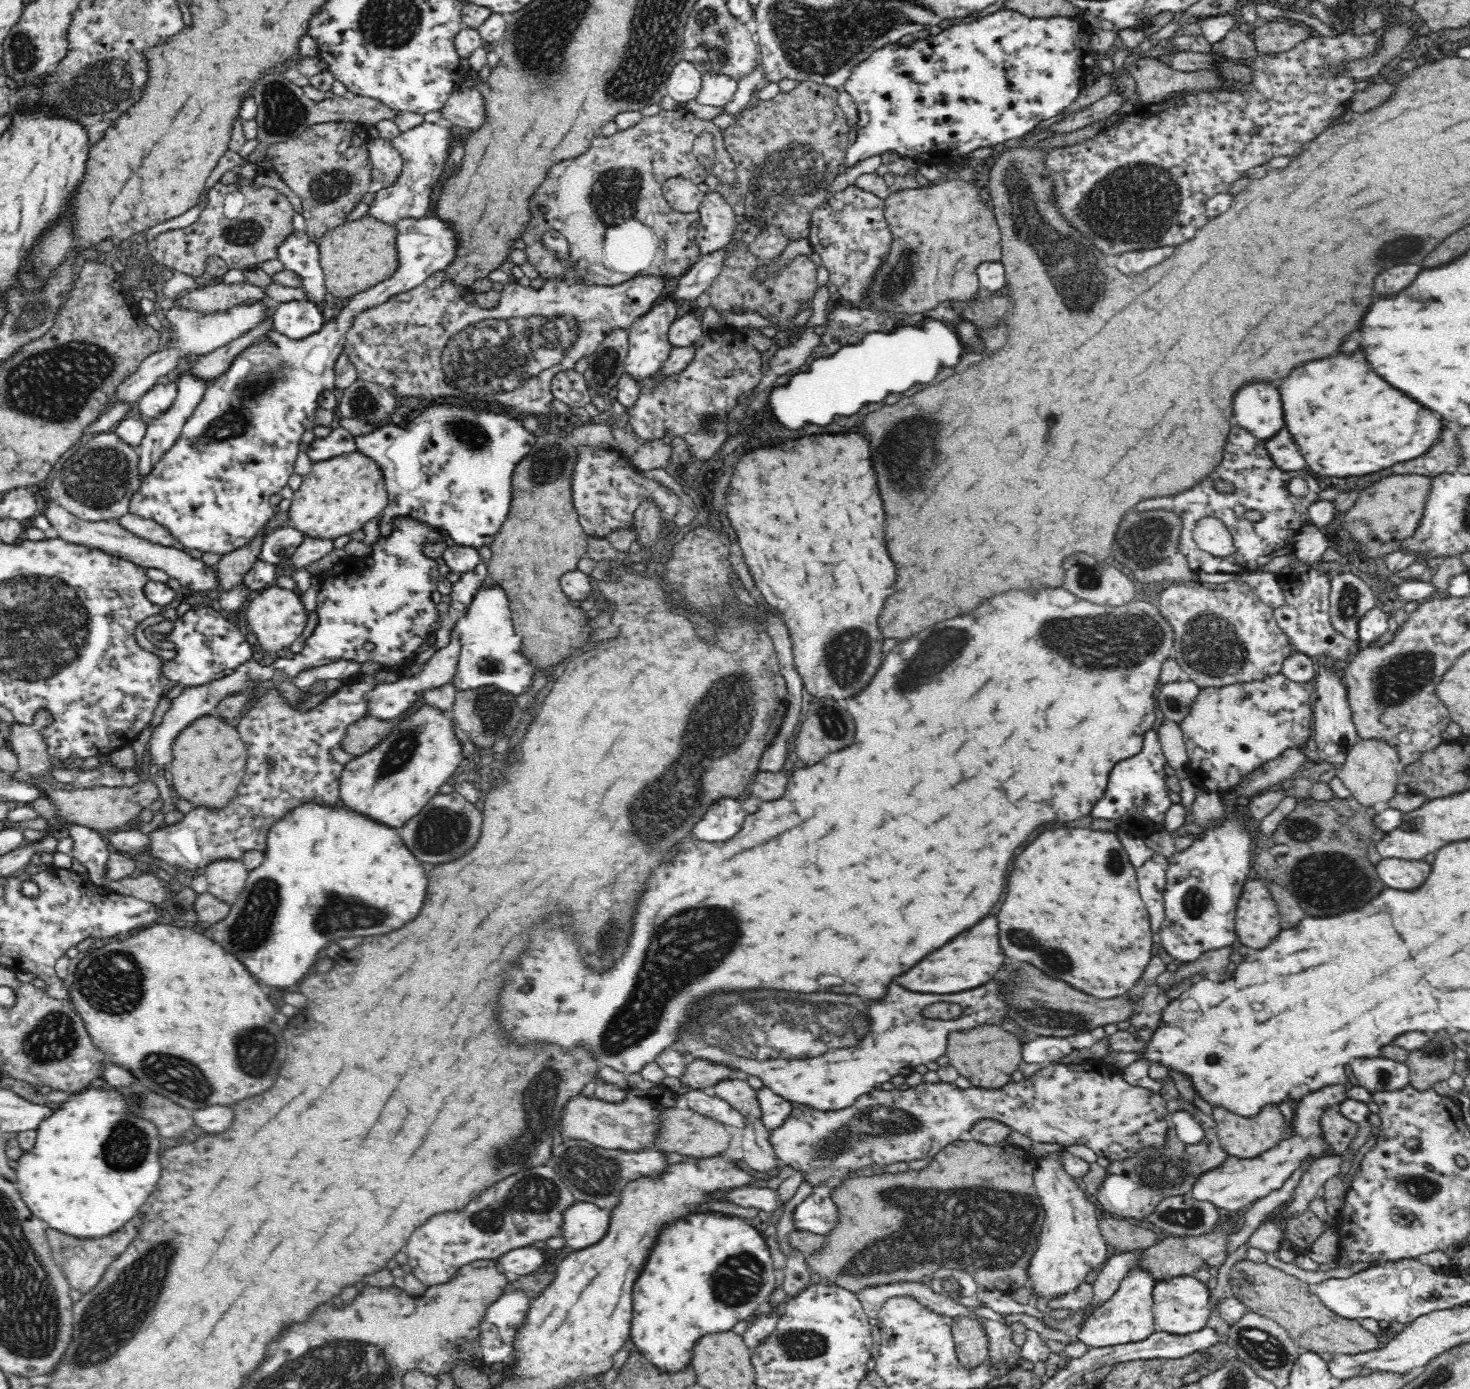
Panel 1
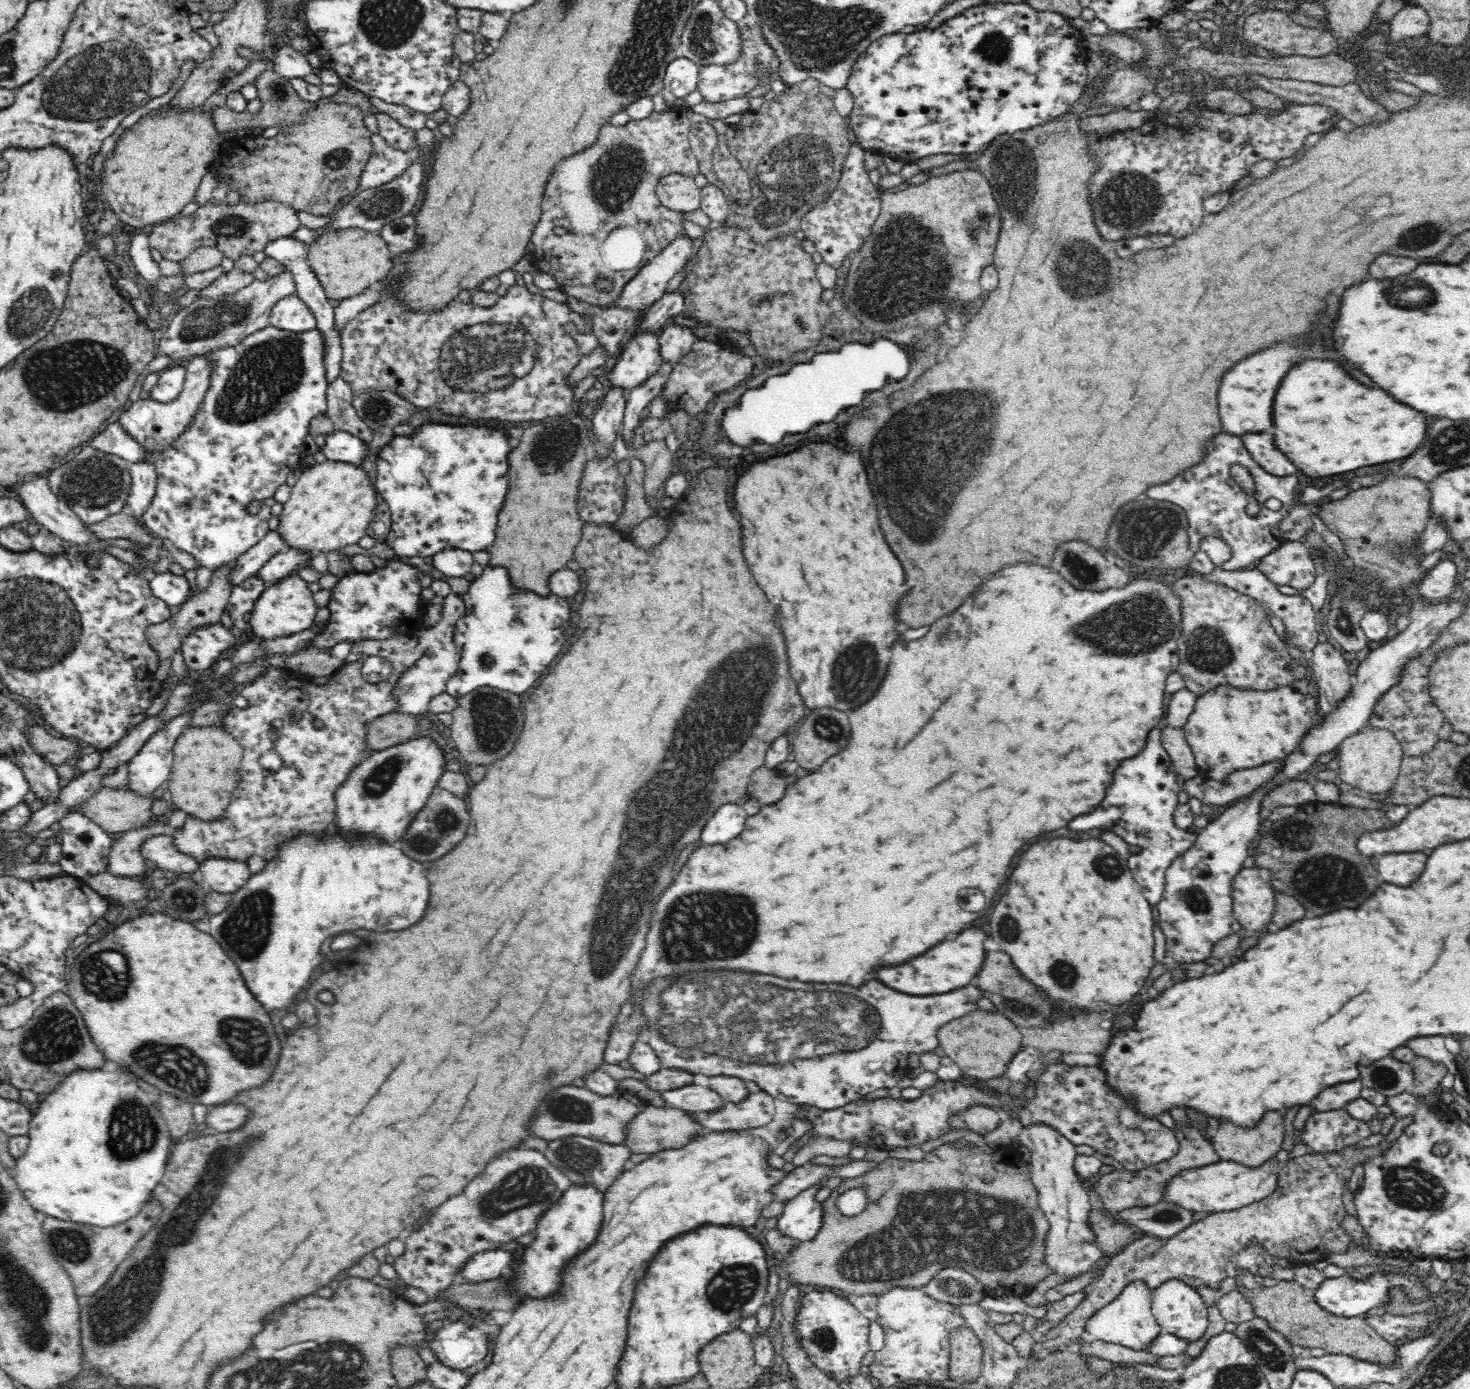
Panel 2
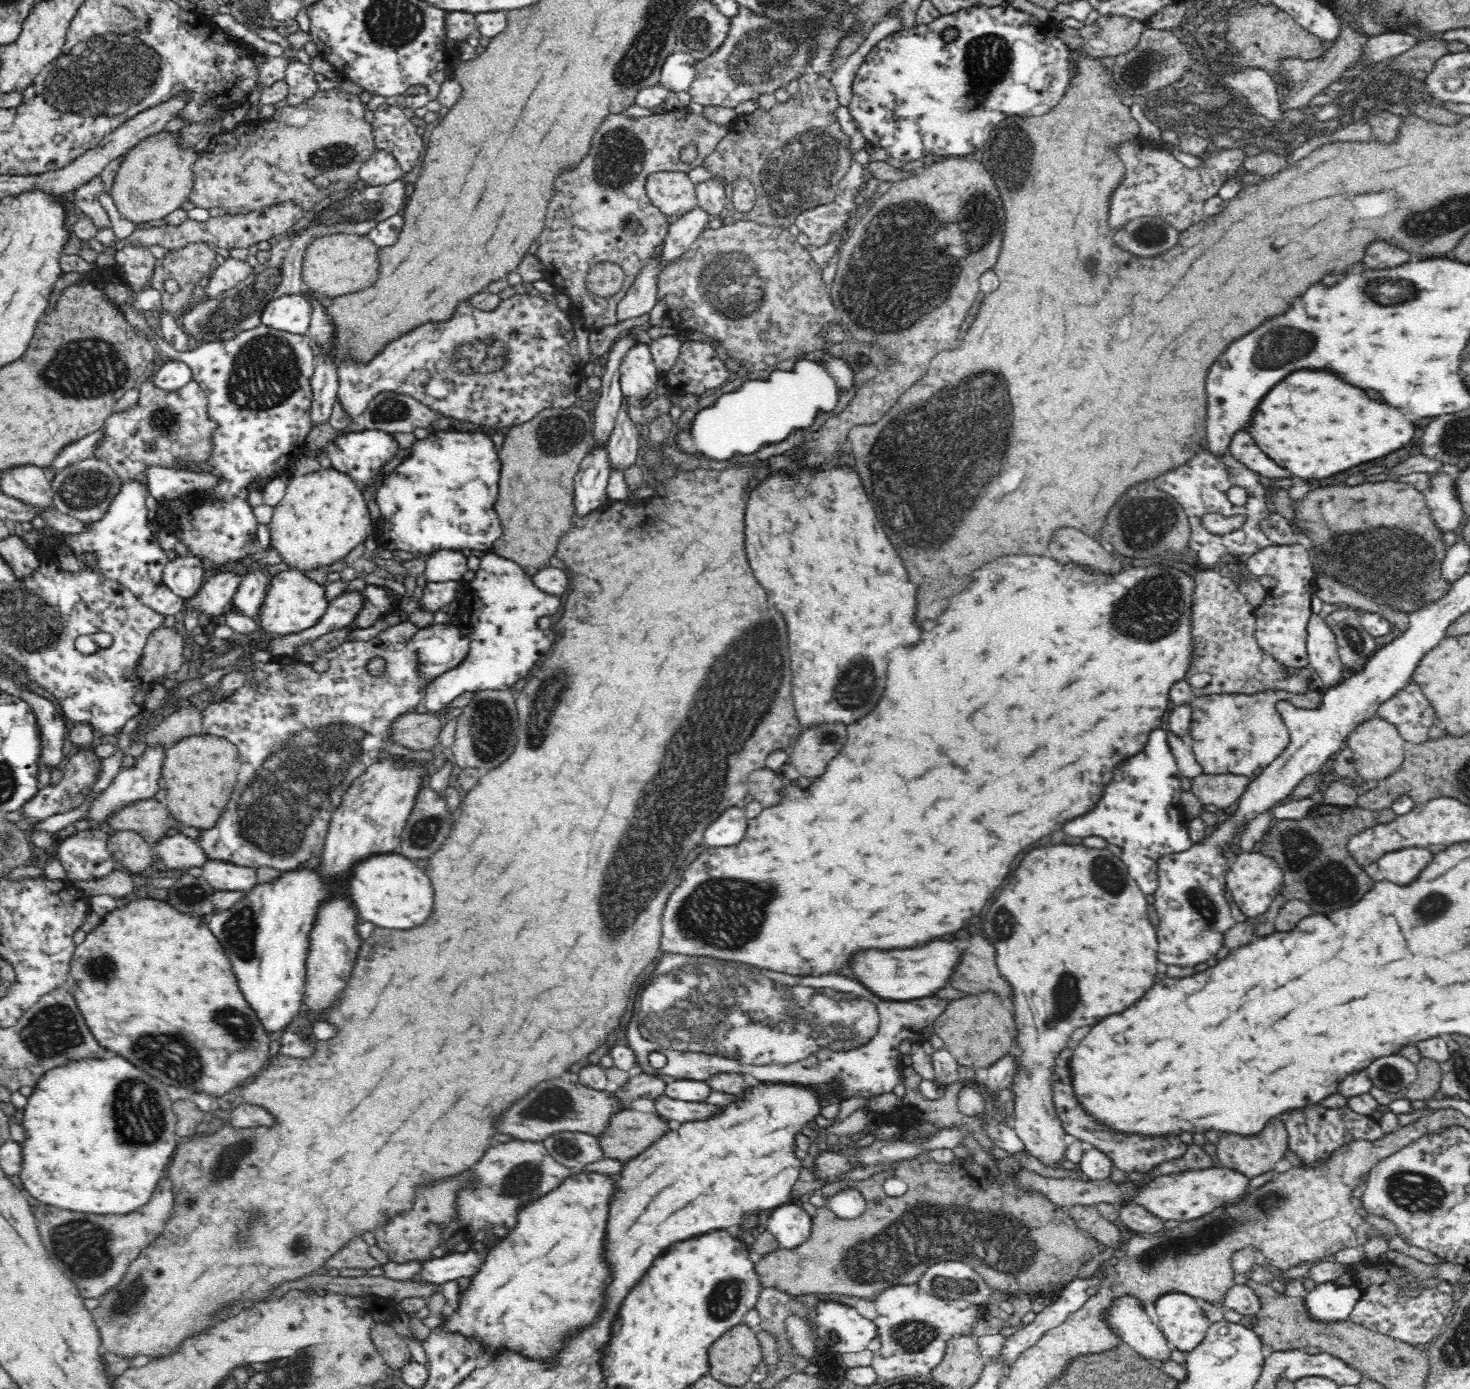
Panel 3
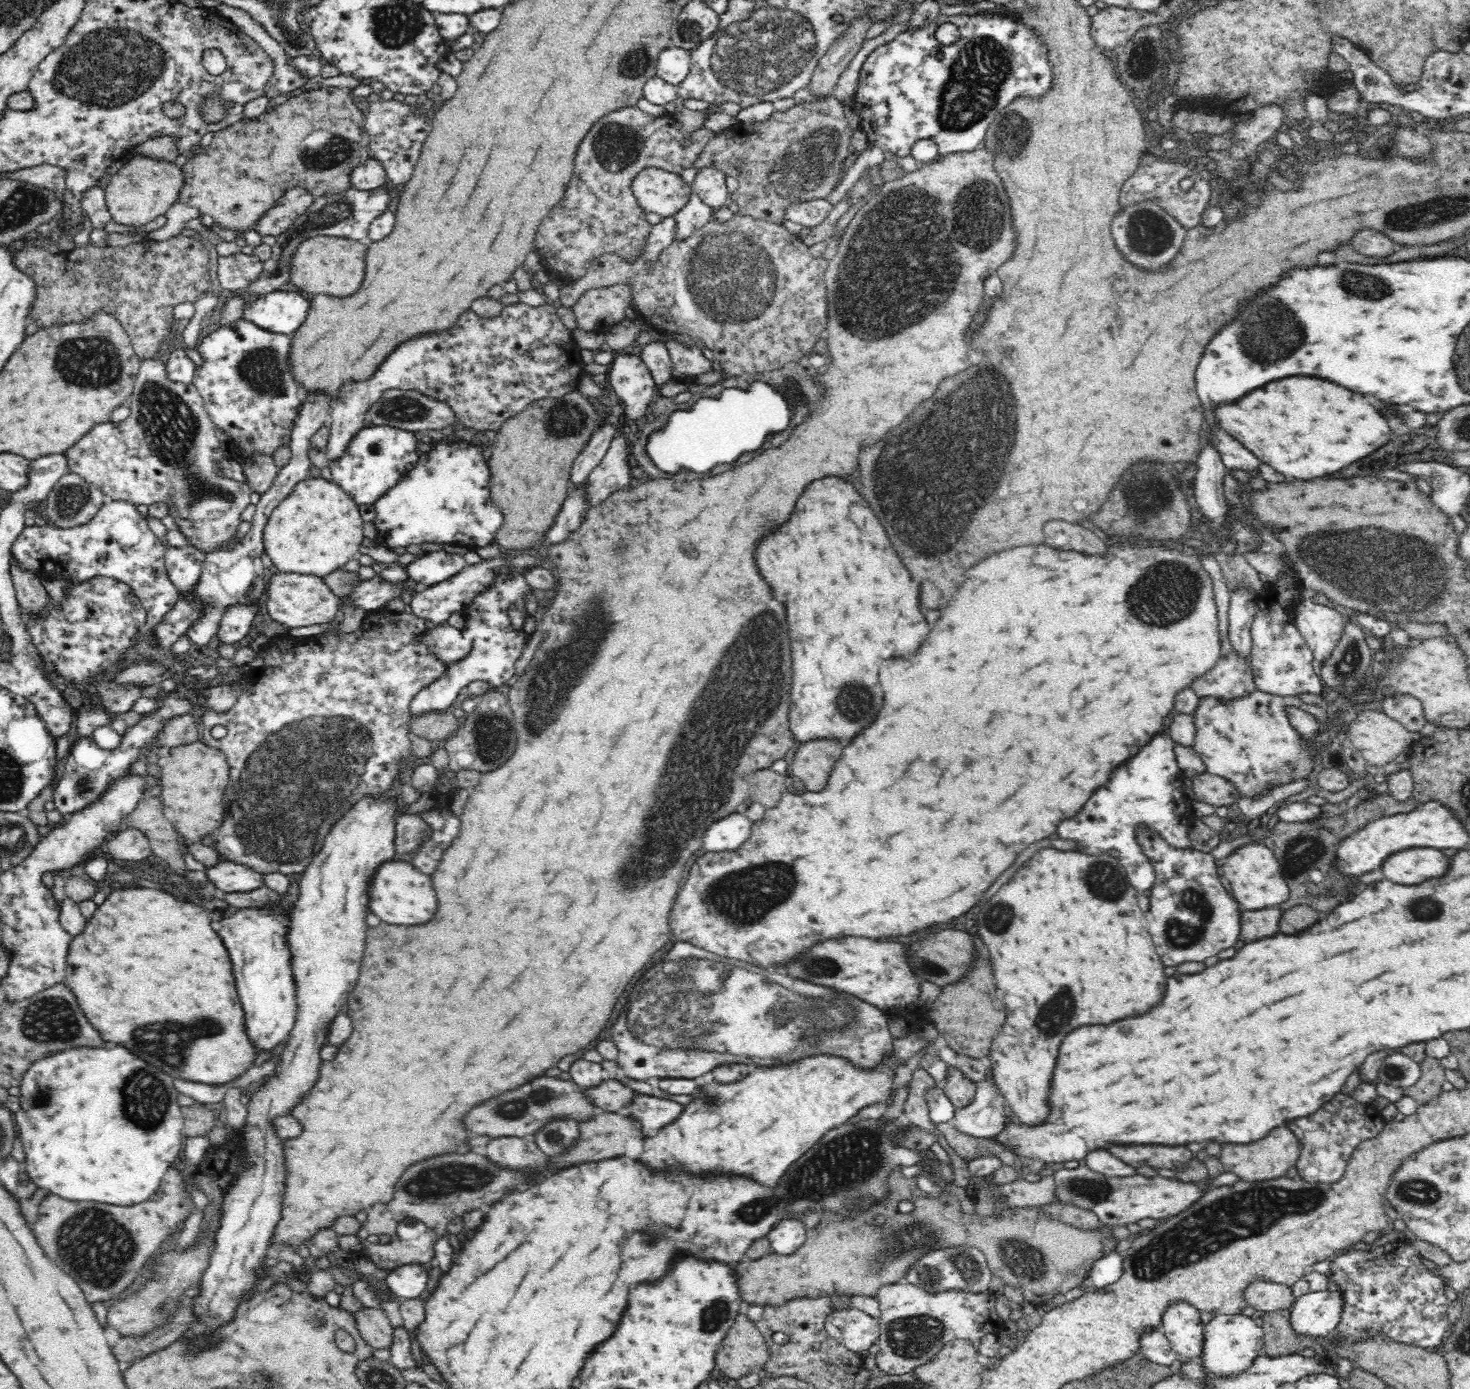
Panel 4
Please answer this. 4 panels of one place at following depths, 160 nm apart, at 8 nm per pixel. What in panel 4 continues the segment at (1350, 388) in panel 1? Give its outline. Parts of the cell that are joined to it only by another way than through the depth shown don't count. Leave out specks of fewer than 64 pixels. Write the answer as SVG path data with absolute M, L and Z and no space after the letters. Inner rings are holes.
M1296 376L1268 382L1230 404L1218 404L1214 410L1216 420L1222 422L1218 427L1286 480L1338 472L1378 450L1390 434L1384 418L1360 394L1320 382L1320 378Z

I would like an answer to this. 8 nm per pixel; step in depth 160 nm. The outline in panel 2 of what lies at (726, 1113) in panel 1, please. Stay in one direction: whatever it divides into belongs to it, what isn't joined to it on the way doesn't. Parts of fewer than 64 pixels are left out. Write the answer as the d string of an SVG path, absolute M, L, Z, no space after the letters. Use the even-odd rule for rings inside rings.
M699 1081L674 1090L665 1090L661 1095L666 1102L684 1112L714 1112L718 1108L724 1108L725 1102L722 1095Z

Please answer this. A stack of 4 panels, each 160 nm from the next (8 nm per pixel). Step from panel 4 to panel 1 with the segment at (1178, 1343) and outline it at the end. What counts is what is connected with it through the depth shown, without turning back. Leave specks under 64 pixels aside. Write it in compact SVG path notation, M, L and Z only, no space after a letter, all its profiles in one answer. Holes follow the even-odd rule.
M1176 1276L1155 1283L1151 1308L1155 1318L1155 1331L1186 1335L1203 1330L1211 1312L1208 1300L1207 1286L1193 1276Z

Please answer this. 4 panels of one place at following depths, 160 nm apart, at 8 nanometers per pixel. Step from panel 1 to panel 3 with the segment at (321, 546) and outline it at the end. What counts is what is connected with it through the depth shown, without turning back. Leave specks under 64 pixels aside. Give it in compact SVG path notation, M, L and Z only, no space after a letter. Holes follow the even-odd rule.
M257 566L251 568L232 598L233 611L248 618L258 616L267 596L272 573L272 569L261 570Z

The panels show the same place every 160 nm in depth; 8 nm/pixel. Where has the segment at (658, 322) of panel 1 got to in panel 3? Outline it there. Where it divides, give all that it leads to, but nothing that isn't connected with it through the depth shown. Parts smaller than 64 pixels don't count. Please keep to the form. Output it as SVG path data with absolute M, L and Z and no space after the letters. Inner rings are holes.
M634 344L630 350L627 350L620 359L620 368L618 368L618 371L619 383L624 398L637 401L638 404L643 404L646 401L646 396L648 396L650 392L656 390L656 384L658 384L658 371L656 371L656 366L651 357L648 344Z

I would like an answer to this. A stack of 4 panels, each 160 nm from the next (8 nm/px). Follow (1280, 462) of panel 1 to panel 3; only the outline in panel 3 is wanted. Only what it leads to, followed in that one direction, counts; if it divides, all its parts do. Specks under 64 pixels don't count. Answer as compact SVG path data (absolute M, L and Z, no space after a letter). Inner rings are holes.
M1237 430L1232 434L1228 452L1234 460L1266 478L1276 479L1286 476L1284 470L1280 470L1280 466L1276 462L1272 462L1270 458L1264 458L1264 454L1260 454L1256 450L1256 446L1252 446L1252 442L1248 442L1248 434L1244 434L1242 430Z

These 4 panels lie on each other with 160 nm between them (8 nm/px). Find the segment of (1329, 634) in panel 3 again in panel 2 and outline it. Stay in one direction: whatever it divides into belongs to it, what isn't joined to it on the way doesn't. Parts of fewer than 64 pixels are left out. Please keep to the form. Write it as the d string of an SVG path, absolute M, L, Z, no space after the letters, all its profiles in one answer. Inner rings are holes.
M1323 635L1308 655L1311 679L1318 690L1319 712L1326 716L1349 693L1350 668L1344 652Z

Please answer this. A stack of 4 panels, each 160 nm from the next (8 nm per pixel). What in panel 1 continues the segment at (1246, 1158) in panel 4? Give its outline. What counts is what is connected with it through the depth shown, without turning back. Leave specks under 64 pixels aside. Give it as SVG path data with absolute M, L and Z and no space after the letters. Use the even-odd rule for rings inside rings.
M1278 1105L1263 1106L1263 1110L1255 1118L1238 1117L1226 1110L1213 1110L1214 1120L1218 1124L1218 1140L1224 1152L1236 1158L1253 1159L1263 1152L1274 1148L1283 1139L1286 1130L1285 1118Z

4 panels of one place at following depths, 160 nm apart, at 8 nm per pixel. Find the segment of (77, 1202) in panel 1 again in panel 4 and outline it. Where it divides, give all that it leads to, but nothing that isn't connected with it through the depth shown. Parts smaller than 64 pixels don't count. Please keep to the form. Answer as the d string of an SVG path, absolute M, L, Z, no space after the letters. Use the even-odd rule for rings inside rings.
M116 1044L114 1048L76 1046L76 1048L54 1052L46 1058L32 1062L26 1072L22 1074L22 1082L19 1086L20 1110L13 1114L13 1120L19 1134L18 1138L21 1139L24 1147L25 1164L23 1170L38 1188L45 1188L48 1192L60 1194L68 1200L94 1200L106 1204L120 1204L120 1206L133 1205L136 1202L148 1200L158 1191L164 1175L172 1166L172 1162L176 1162L176 1158L182 1156L180 1150L182 1150L182 1144L184 1144L184 1138L182 1138L184 1116L182 1115L182 1108L178 1104L178 1090L174 1086L174 1078L170 1074L166 1074L164 1070L160 1070L160 1068L148 1064L146 1060L138 1058L136 1054L132 1054L124 1044Z

